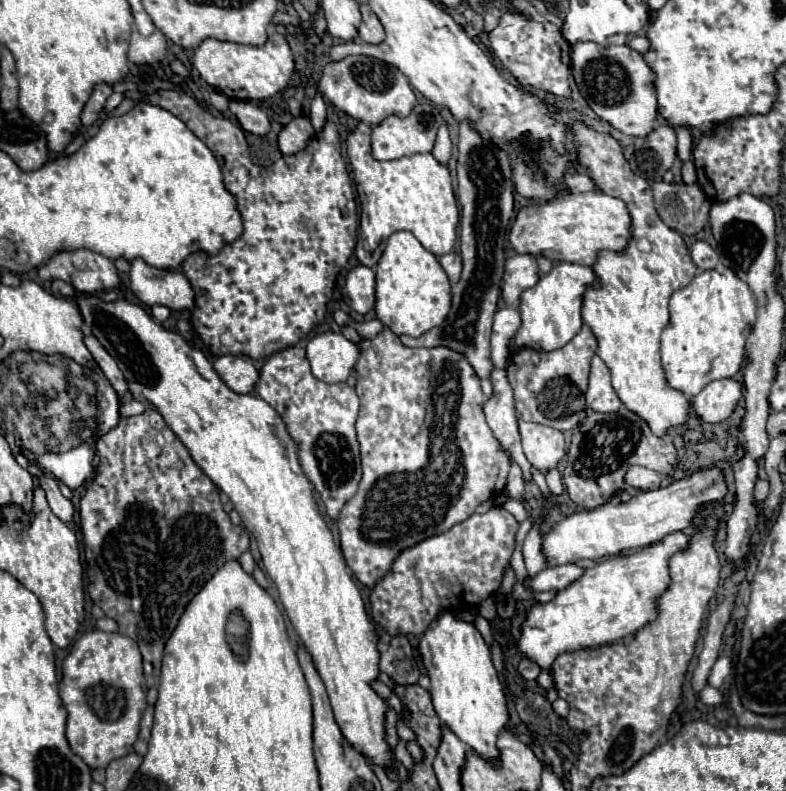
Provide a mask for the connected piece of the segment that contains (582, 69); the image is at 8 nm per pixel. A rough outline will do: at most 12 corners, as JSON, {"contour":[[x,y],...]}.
{"contour":[[572,45],[592,111],[646,137],[658,123],[654,71],[630,45]]}

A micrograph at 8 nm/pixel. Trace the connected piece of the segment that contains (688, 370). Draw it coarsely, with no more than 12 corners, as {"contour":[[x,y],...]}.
{"contour":[[728,267],[670,297],[662,367],[686,397],[734,377],[756,323]]}

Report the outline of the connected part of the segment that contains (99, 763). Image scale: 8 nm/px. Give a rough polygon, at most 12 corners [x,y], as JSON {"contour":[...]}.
{"contour":[[134,639],[64,659],[66,737],[90,769],[126,757],[148,707]]}

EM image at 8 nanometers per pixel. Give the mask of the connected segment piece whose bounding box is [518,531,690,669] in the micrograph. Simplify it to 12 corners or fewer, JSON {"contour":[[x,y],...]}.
{"contour":[[682,531],[530,609],[524,657],[608,645],[658,617]]}

